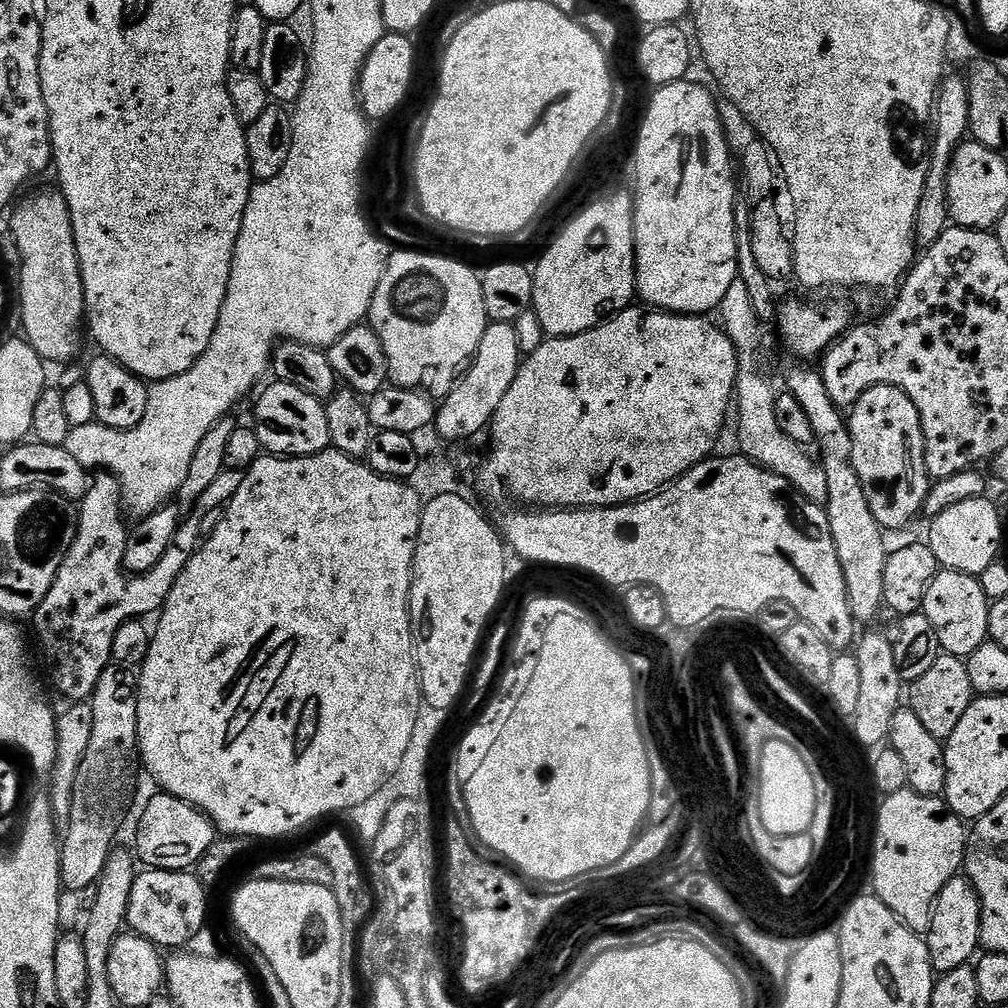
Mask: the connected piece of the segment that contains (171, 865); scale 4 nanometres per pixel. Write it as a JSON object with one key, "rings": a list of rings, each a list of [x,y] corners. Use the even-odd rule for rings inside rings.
{"rings":[[[163,790],[148,800],[140,825],[136,828],[135,855],[141,865],[167,872],[187,872],[195,869],[211,844],[218,839],[218,829],[212,821],[182,798],[172,796]]]}

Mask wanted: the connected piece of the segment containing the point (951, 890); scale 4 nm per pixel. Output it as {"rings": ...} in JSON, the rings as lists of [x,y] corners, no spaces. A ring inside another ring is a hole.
{"rings":[[[958,874],[950,878],[946,886],[942,886],[932,911],[930,930],[926,933],[933,973],[943,974],[958,970],[958,966],[969,963],[977,955],[976,948],[981,947],[981,916],[980,895],[976,893],[967,876]]]}

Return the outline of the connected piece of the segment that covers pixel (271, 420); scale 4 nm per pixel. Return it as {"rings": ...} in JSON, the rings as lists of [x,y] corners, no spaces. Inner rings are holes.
{"rings":[[[276,380],[260,396],[256,404],[254,427],[261,449],[273,456],[313,456],[329,451],[332,443],[328,409],[325,401],[314,398],[306,390],[285,380]]]}

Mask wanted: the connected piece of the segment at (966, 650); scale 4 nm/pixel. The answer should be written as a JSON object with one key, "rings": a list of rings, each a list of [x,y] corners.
{"rings":[[[940,570],[926,590],[922,611],[926,618],[930,618],[934,634],[938,634],[941,649],[949,656],[967,658],[988,639],[989,603],[988,595],[982,590],[977,577]]]}

